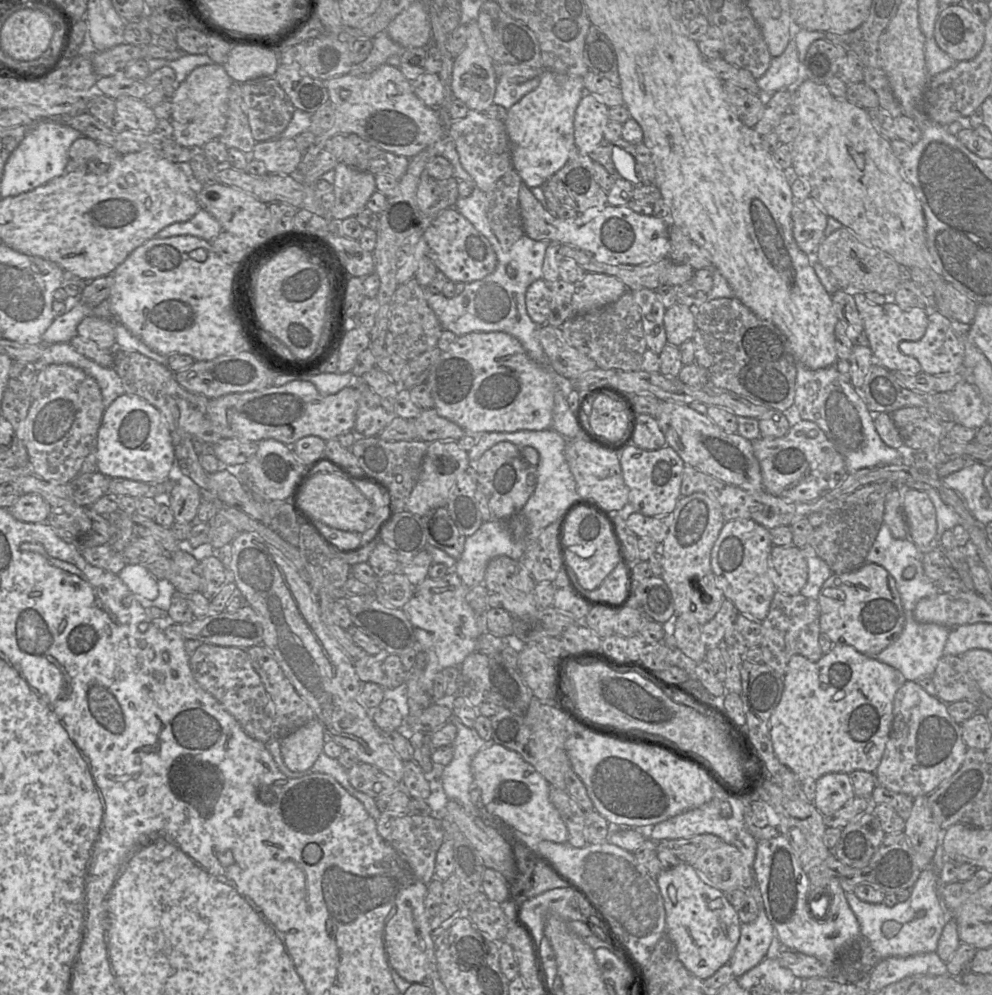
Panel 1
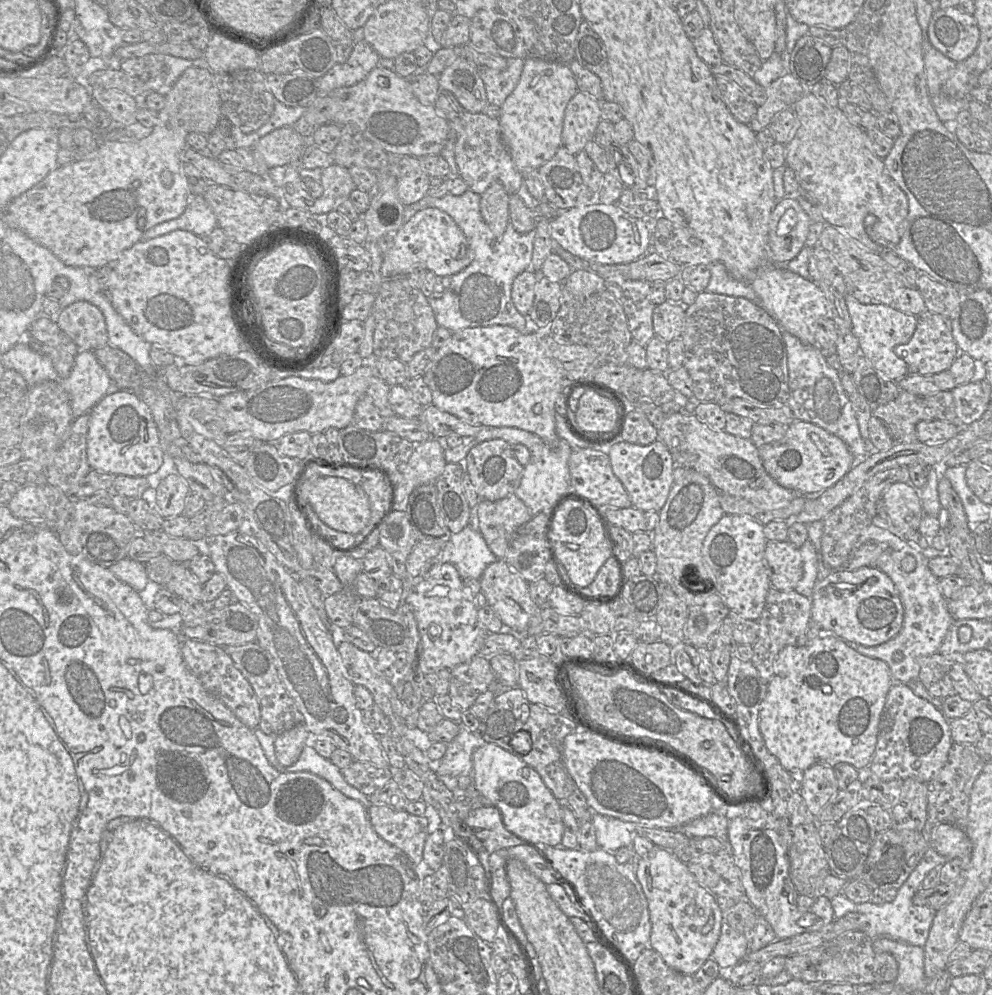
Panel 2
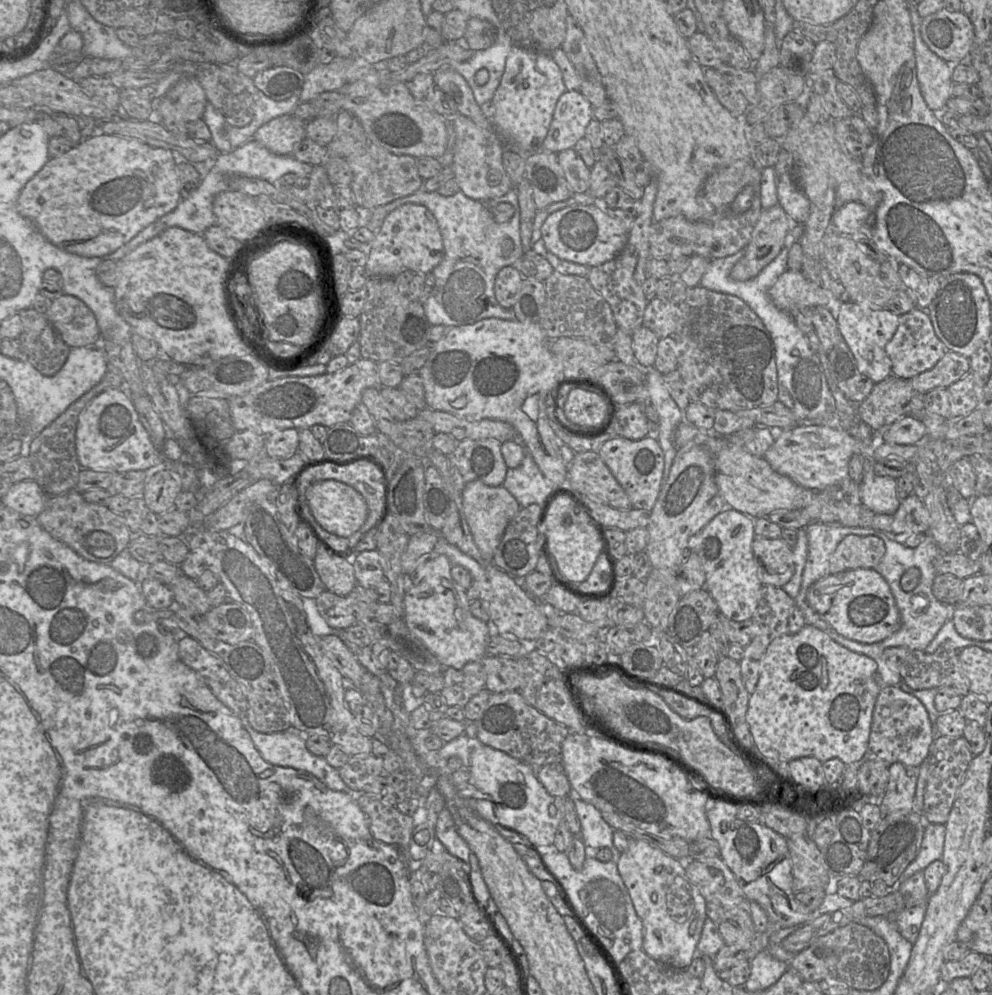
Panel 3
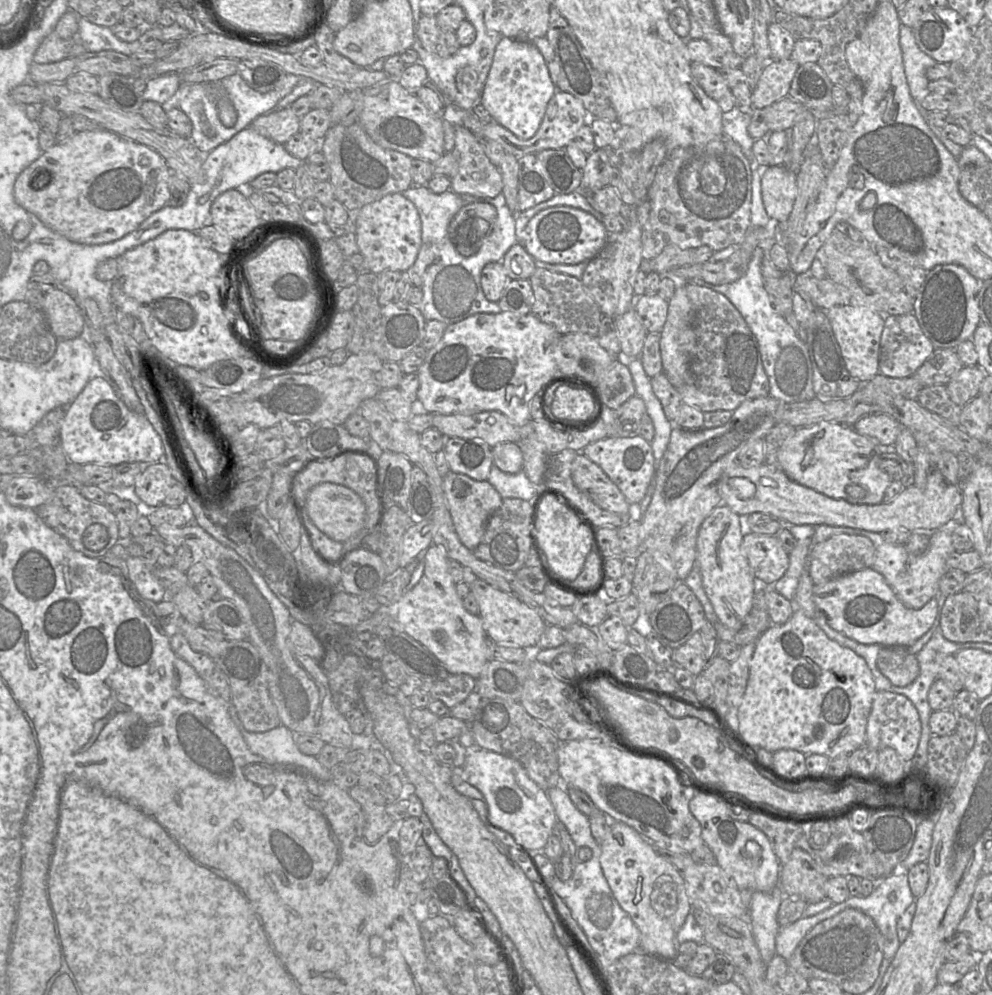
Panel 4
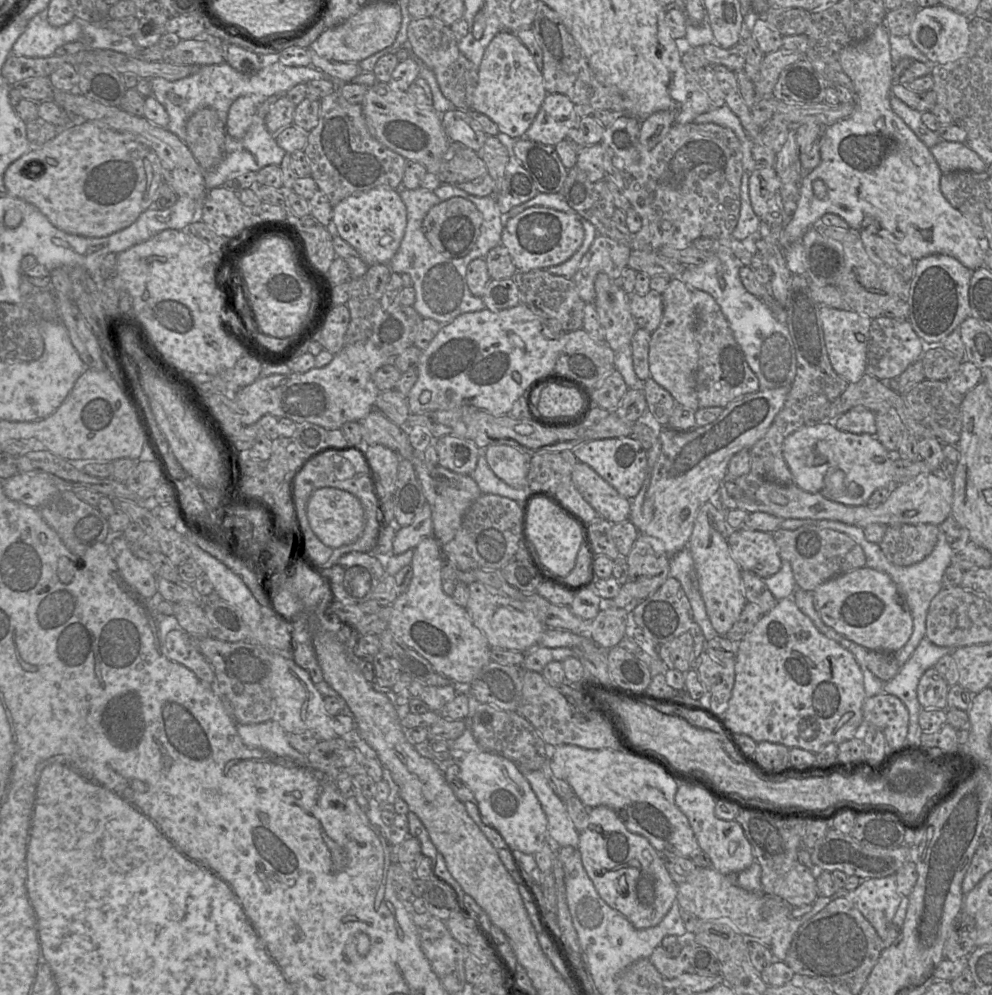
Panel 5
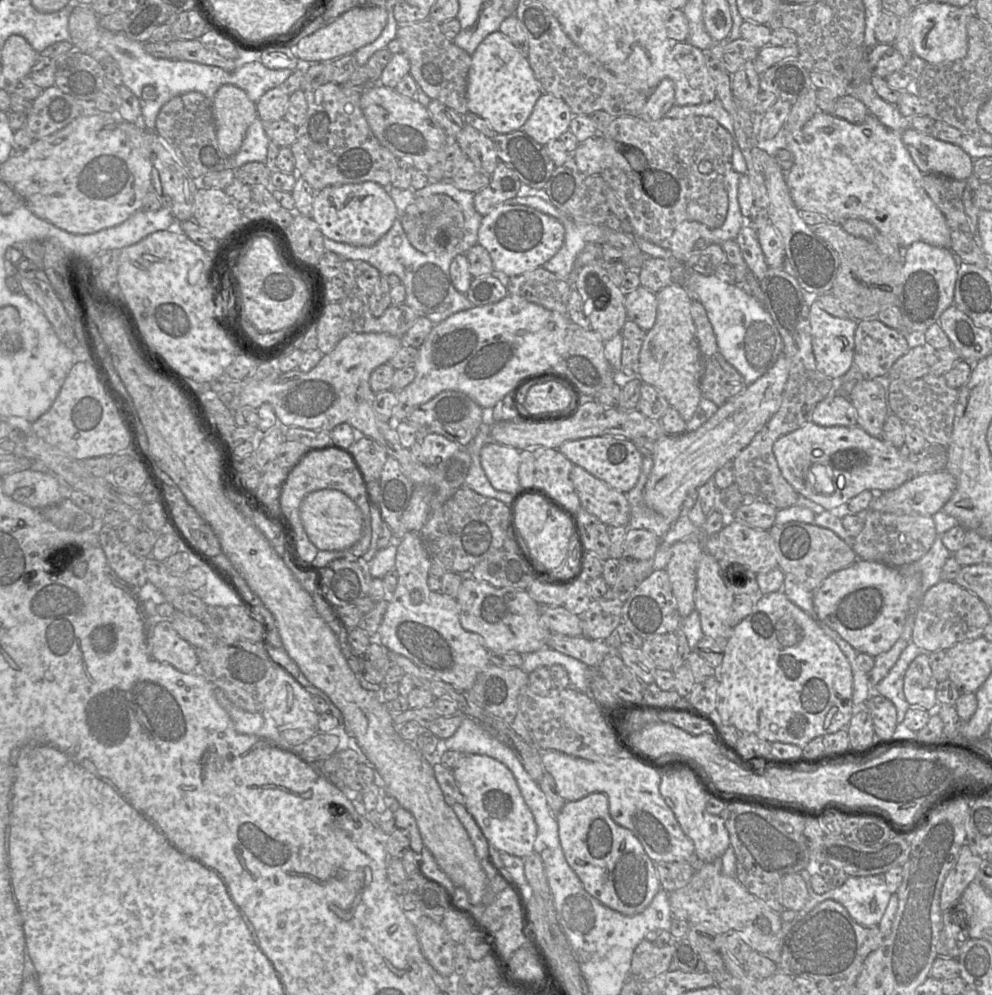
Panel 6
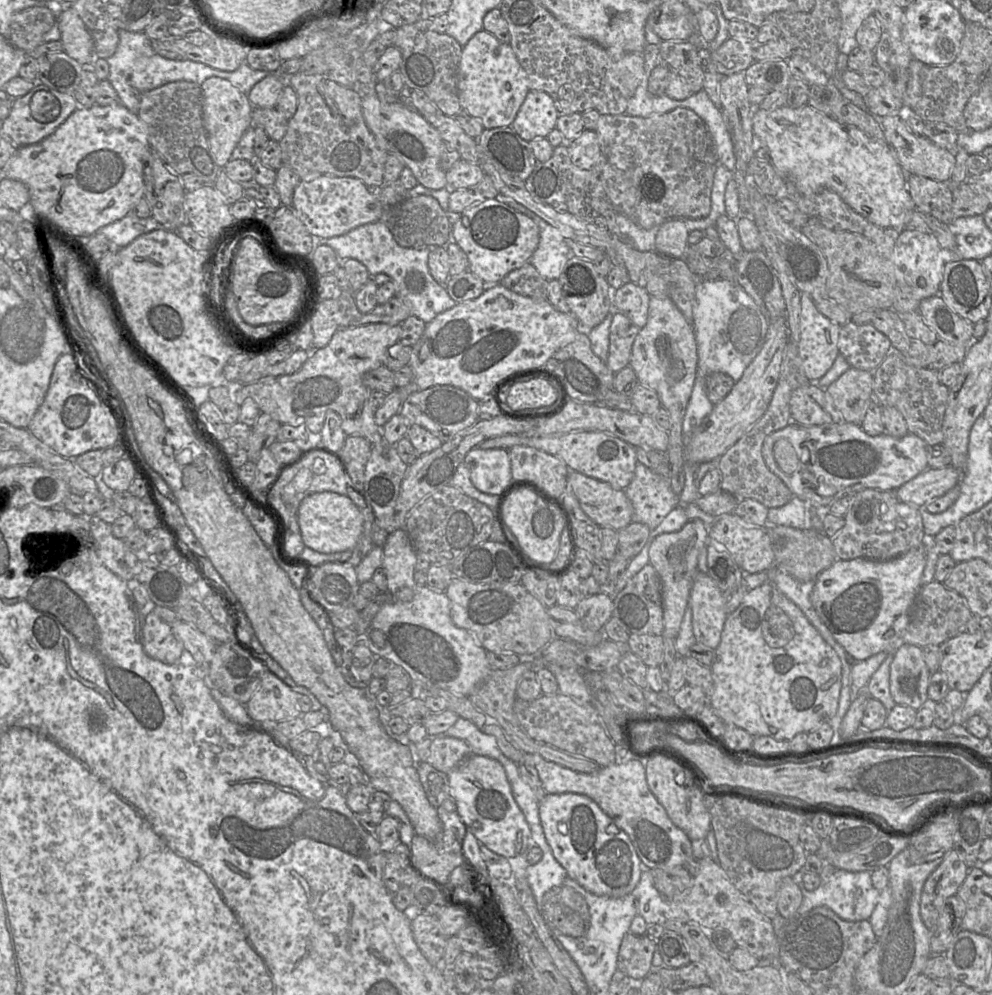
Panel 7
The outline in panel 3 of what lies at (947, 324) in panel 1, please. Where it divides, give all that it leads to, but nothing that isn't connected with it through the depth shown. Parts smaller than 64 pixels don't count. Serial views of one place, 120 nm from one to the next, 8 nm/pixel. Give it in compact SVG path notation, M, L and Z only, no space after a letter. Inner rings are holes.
M918 307L899 316L897 330L886 345L892 364L892 375L908 380L933 368L946 351L946 346L935 333L928 312Z

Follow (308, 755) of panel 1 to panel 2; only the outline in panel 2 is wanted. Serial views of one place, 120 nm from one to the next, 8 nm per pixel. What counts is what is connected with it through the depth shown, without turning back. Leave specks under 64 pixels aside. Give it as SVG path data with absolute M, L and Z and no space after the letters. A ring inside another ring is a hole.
M303 725L276 735L274 746L279 764L283 767L293 765L299 759L302 750L309 745L311 738L313 736Z

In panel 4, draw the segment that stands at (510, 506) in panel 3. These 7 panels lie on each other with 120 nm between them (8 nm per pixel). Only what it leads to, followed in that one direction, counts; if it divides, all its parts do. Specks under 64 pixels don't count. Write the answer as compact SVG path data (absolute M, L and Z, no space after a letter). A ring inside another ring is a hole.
M452 471L443 476L442 489L455 531L462 544L473 551L481 542L487 522L503 498L488 481L474 480Z

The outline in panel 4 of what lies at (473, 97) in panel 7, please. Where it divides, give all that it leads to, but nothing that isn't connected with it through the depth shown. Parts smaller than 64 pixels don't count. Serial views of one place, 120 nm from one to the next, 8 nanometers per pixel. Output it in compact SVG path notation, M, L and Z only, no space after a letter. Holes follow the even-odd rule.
M502 37L495 48L480 104L495 122L518 138L527 140L539 129L547 104L556 90L547 62L532 42Z

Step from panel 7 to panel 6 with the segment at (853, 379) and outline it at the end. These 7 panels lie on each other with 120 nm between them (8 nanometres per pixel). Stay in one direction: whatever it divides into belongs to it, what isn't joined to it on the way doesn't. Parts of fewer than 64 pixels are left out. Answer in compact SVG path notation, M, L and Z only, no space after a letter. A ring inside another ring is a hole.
M859 378L847 396L857 411L857 424L867 433L881 438L887 416L891 413L887 402L887 378Z

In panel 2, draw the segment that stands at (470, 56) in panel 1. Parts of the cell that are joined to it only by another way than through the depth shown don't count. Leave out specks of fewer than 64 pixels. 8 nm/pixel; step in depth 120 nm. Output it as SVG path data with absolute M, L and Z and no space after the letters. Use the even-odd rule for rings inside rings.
M456 59L438 76L440 88L451 92L471 113L482 113L489 104L479 70L465 59Z

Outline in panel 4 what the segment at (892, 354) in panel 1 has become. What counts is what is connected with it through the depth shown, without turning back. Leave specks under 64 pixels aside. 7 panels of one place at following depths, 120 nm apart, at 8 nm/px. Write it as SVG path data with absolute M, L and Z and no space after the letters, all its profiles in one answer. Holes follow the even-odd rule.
M852 304L833 306L825 313L849 373L861 383L872 380L879 374L880 342L886 315L865 306Z

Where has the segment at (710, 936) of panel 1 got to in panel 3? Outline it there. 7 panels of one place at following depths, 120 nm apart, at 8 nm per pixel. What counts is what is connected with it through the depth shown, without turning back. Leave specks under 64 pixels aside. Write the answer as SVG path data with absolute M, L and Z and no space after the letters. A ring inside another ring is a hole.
M632 839L629 847L619 854L617 869L628 890L634 909L643 923L642 950L656 961L686 969L696 955L697 944L706 921L707 901L691 882L685 871L685 861L673 858L644 840Z

